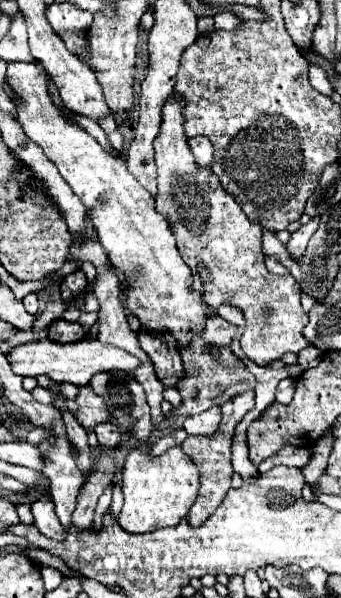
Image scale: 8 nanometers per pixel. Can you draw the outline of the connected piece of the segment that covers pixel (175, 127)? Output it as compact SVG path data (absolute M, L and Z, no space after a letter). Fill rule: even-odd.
M172 94L162 106L162 124L154 140L158 166L156 210L168 220L176 248L188 264L194 290L204 292L206 304L218 308L230 304L242 310L246 330L240 338L242 350L258 366L266 366L286 352L300 352L308 346L302 336L308 314L302 310L302 290L296 280L268 274L262 252L262 226L250 222L236 200L224 192L212 168L196 166L184 134L184 106L180 94Z

